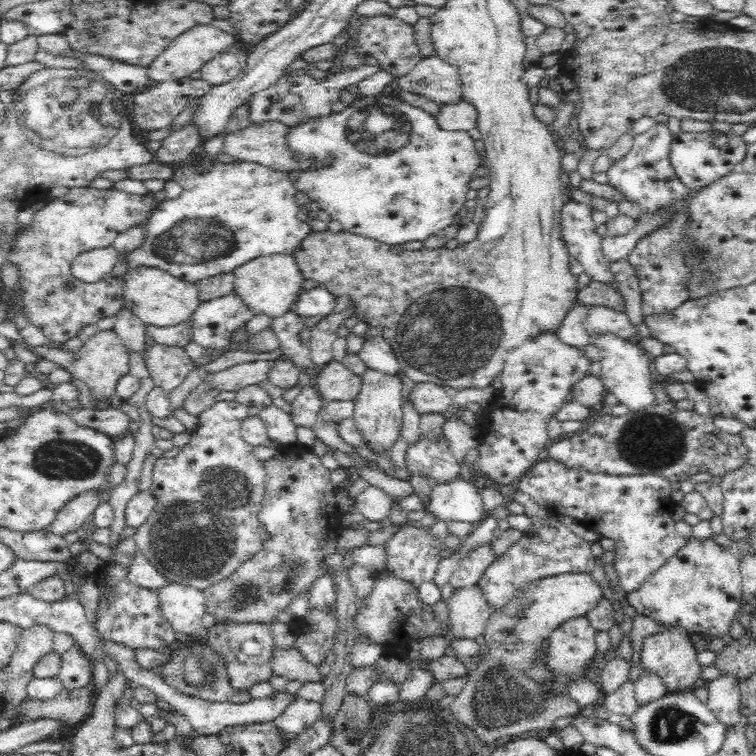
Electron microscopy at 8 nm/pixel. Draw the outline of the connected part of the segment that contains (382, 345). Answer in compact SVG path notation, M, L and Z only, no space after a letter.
M384 335L367 338L357 353L368 368L395 374L403 371L404 364L398 360Z

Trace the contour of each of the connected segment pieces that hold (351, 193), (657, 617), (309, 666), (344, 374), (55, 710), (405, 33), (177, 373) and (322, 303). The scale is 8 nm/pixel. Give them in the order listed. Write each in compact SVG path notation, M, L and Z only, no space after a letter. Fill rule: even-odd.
M380 95L358 98L360 100L352 100L342 112L332 111L328 116L302 119L284 133L290 153L296 159L314 163L312 170L286 173L297 192L306 194L311 202L318 202L320 208L328 212L332 220L338 220L346 232L390 246L416 240L422 242L431 234L454 226L458 213L466 209L470 180L484 164L483 155L474 147L475 140L468 131L440 128L436 115L398 102L396 98Z
M690 538L688 545L678 555L664 564L651 578L634 592L627 594L627 600L637 611L652 618L658 625L672 624L689 632L708 634L711 638L722 637L732 631L730 622L741 604L742 578L739 561L734 558L728 548L723 548L712 539L696 541Z
M294 646L274 648L271 665L273 674L286 680L297 680L302 684L308 682L322 683L325 676L320 673L318 665L310 663Z
M332 361L319 369L314 378L317 392L327 401L353 401L361 389L361 376L339 361Z
M90 685L78 690L62 689L54 698L48 700L24 699L18 707L25 721L51 718L61 724L76 724L85 720L92 712Z
M360 16L356 38L351 41L357 52L376 59L382 70L394 79L400 79L407 76L424 58L416 44L414 33L413 26L395 16Z
M153 345L144 356L154 386L164 391L172 390L179 385L194 368L194 364L186 355L184 348L178 346Z
M316 287L310 290L302 291L294 305L294 310L299 316L312 318L326 318L334 313L337 298L325 288Z

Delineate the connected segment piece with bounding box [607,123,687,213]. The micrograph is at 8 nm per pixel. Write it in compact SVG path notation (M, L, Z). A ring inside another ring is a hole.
M656 123L650 130L635 135L632 150L616 160L607 171L608 180L626 200L641 204L644 212L651 213L659 206L677 201L687 193L687 188L676 175L671 162L672 133L665 124Z

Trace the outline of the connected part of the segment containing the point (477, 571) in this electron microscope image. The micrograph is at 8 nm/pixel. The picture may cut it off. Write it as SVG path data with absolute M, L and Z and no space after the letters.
M491 544L468 554L450 578L449 584L452 587L452 591L475 586L493 562Z

